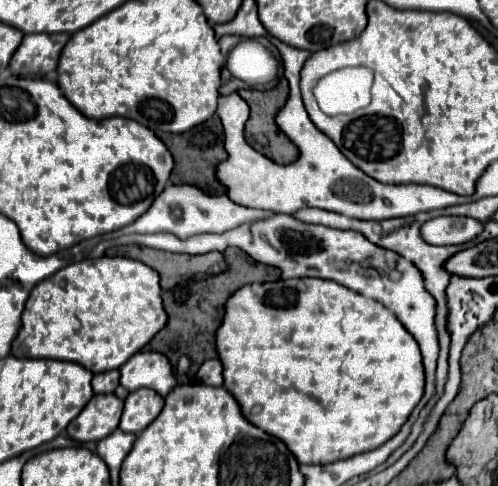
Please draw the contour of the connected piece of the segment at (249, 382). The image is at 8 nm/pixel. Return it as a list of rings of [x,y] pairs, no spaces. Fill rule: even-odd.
[[[292,278],[292,280],[246,284],[238,288],[224,304],[224,318],[220,328],[216,330],[216,352],[220,362],[224,364],[224,388],[232,392],[246,420],[262,428],[270,436],[284,440],[288,450],[296,456],[298,464],[330,464],[340,458],[350,458],[354,454],[362,454],[382,446],[402,428],[402,424],[408,420],[410,412],[420,402],[424,392],[424,366],[418,342],[396,320],[396,316],[380,302],[366,298],[354,290],[348,290],[332,280],[322,280],[322,278]]]

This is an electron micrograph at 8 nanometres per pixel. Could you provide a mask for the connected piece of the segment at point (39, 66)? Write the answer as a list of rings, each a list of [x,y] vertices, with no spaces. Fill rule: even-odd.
[[[26,34],[10,60],[10,72],[16,76],[56,76],[56,66],[70,34]]]

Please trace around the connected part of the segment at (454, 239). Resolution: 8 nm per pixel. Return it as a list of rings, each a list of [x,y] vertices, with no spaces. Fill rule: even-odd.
[[[438,216],[420,228],[420,236],[434,246],[466,244],[482,232],[482,222],[466,216]]]

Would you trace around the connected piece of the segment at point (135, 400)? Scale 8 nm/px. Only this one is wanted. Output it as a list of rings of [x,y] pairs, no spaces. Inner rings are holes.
[[[140,388],[128,394],[124,400],[124,412],[120,420],[120,430],[140,434],[164,408],[164,398],[150,388]]]

